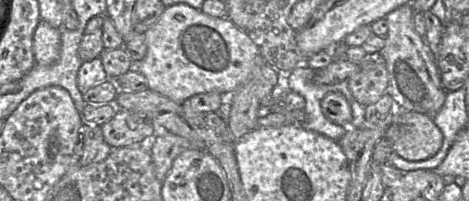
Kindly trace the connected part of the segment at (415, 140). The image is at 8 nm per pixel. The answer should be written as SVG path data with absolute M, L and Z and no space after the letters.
M394 100L391 124L385 132L393 152L407 161L423 161L441 148L443 134L431 116L405 111Z

